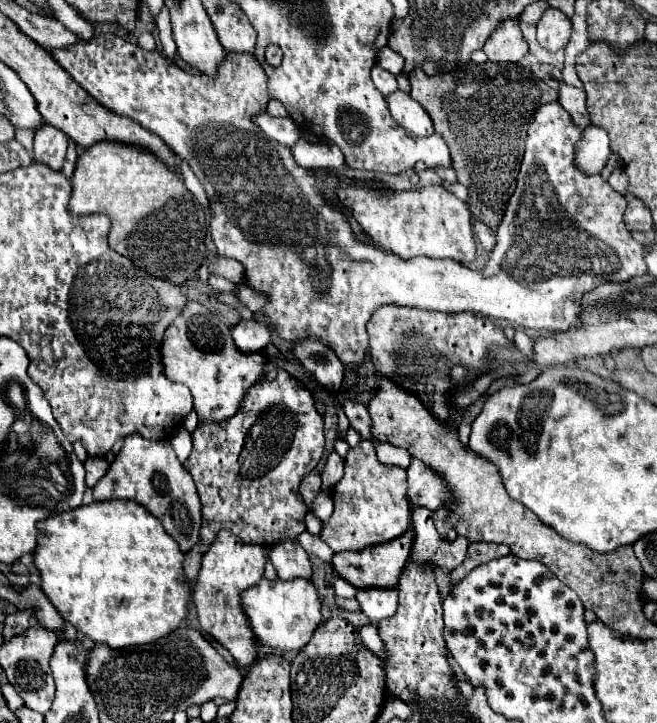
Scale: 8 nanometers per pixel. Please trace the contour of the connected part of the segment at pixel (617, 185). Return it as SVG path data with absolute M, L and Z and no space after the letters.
M616 168L609 177L608 183L618 192L621 192L623 188L627 190L628 176L622 169Z

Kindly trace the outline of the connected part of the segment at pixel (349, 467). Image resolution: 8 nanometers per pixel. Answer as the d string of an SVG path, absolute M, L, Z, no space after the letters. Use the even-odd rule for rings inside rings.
M361 439L345 457L345 475L333 487L335 511L323 523L321 539L335 551L359 551L369 545L387 543L409 531L411 505L407 499L407 473L401 467L385 465L377 459L369 439Z

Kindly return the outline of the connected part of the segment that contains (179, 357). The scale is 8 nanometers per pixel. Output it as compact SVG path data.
M187 301L181 315L171 323L163 343L165 375L171 381L183 383L193 393L195 413L201 421L229 419L245 401L249 389L265 375L267 357L263 353L243 353L231 339L229 327L213 317L207 307L197 301Z

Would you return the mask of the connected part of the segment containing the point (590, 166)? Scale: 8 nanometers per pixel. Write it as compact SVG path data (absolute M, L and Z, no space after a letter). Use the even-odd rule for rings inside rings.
M589 125L583 129L581 143L577 145L577 165L581 171L587 171L587 175L599 173L603 169L607 157L609 157L609 135L605 129Z

